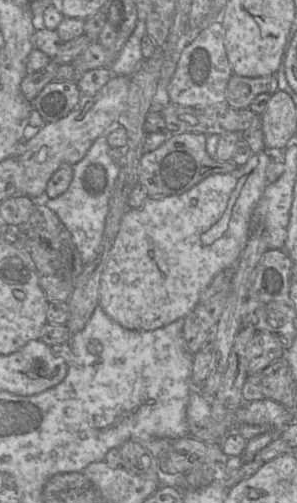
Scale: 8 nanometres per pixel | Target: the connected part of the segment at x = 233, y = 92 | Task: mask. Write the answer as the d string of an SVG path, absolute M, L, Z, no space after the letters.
M232 74L226 88L226 102L236 109L249 109L251 102L259 94L272 95L278 89L275 75L250 78Z

